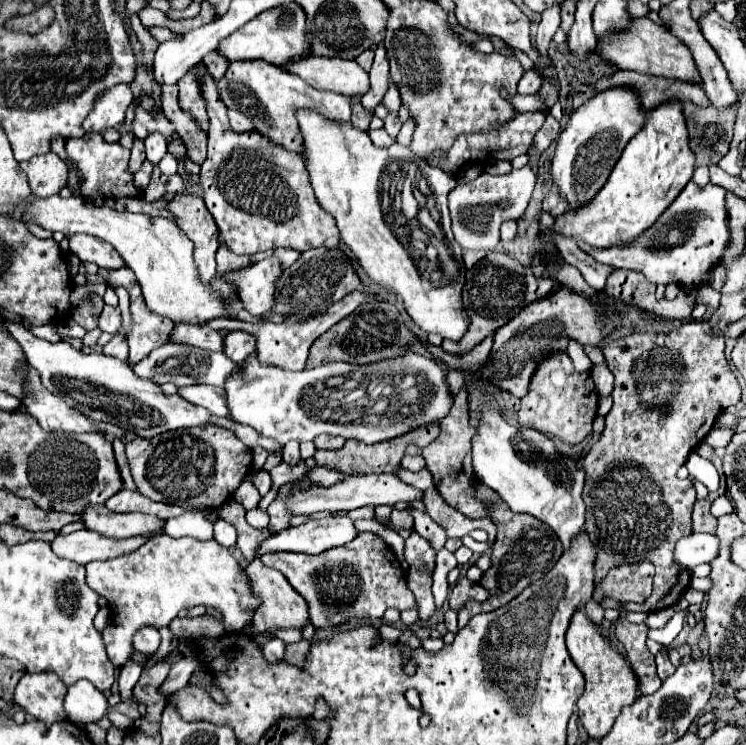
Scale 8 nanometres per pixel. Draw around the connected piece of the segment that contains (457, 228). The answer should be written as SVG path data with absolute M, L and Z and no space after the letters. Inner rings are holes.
M530 165L522 169L514 169L508 175L482 173L478 179L470 183L458 183L448 195L452 231L456 241L464 249L484 249L484 251L496 249L500 241L500 233L498 233L500 223L506 219L520 219L524 215L534 185L536 185L536 173L530 169Z

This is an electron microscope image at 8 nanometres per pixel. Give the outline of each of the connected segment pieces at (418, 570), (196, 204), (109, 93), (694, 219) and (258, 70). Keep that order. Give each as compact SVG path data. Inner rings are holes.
M412 531L410 537L406 539L404 557L410 565L406 581L410 591L416 597L420 619L428 619L436 609L434 597L432 597L432 571L434 571L436 551L424 537Z
M178 195L176 197L176 223L194 243L194 263L202 283L210 283L216 275L216 249L218 227L210 217L202 195Z
M118 83L110 89L106 89L106 93L102 93L102 97L98 97L98 101L94 103L94 109L86 117L84 129L102 131L108 127L118 127L124 121L126 107L130 105L132 99L134 99L132 89L126 83Z
M690 181L682 193L676 197L676 201L660 215L660 219L646 231L634 245L618 245L610 249L590 249L582 243L578 243L586 253L590 253L596 261L612 265L616 269L634 269L642 271L648 281L652 283L676 283L676 285L690 285L698 287L706 273L710 273L724 253L726 243L730 241L728 235L728 221L726 221L726 209L724 209L724 195L726 189L708 183L706 187L698 187L694 181ZM656 237L684 237L682 243L672 247L658 247Z
M262 59L254 61L232 61L228 65L226 75L222 81L216 81L218 95L222 97L222 103L228 109L236 109L250 117L254 121L254 129L258 133L270 137L270 141L286 147L288 151L302 151L302 137L298 131L298 123L294 117L294 109L308 107L318 111L324 117L338 119L338 121L350 121L350 105L352 99L348 95L332 93L332 91L318 91L310 85L306 85L300 77L294 77L294 73L286 71L284 67L270 65Z

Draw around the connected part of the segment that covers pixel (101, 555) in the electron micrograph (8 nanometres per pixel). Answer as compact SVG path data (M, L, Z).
M80 529L70 535L58 533L56 539L50 543L50 547L58 557L86 565L96 559L112 559L112 557L118 557L124 553L132 553L144 541L146 541L146 537L130 537L130 539L116 541L116 539L102 537L94 531Z

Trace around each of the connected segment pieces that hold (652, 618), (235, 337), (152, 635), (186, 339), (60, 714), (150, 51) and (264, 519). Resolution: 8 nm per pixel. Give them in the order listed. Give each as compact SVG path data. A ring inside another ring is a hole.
M668 607L668 609L662 609L662 611L654 611L652 615L648 615L648 619L644 621L650 629L660 629L660 627L664 627L668 621L670 621L670 617L674 615L674 609L672 607Z
M230 331L228 335L224 335L224 351L232 361L242 361L246 359L252 351L256 349L256 341L252 335L244 333L244 331Z
M146 627L146 629L138 629L138 633L134 633L134 649L142 651L146 655L154 655L158 651L160 645L160 633L154 627Z
M176 325L170 333L170 343L186 343L206 351L222 351L222 335L210 327Z
M26 673L14 691L14 703L30 713L32 717L52 725L56 721L66 720L66 713L62 709L62 701L66 695L66 685L54 677L54 673Z
M131 14L130 20L131 20L132 30L137 35L137 38L143 48L142 54L143 57L146 59L146 69L148 70L149 74L152 74L154 55L159 43L148 32L148 30L146 30L143 27L138 17L138 14Z
M250 509L246 513L246 521L256 529L264 529L268 525L268 513L260 511L260 509Z

